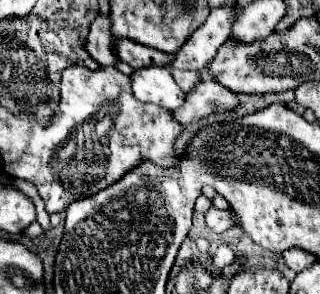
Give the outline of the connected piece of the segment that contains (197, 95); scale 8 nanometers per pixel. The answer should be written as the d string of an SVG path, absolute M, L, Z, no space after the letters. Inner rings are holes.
M214 81L198 83L190 93L184 97L184 107L172 111L172 117L178 119L178 123L192 123L208 113L214 111L226 111L238 105L236 93L228 91L226 87L220 87Z

